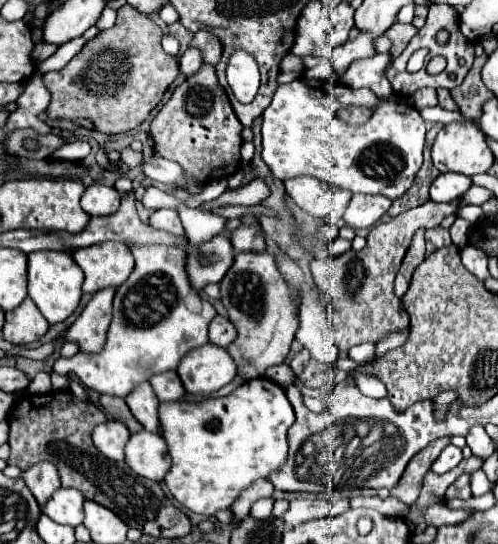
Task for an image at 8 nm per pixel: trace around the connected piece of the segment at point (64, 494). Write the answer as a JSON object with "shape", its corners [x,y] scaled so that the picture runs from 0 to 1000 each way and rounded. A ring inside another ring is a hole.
{"shape":[[[118,897],[102,919],[90,926],[86,941],[118,960],[118,963],[135,963],[135,967],[159,967],[171,956],[171,938],[167,938],[167,923],[171,915],[151,901],[151,897]]]}

